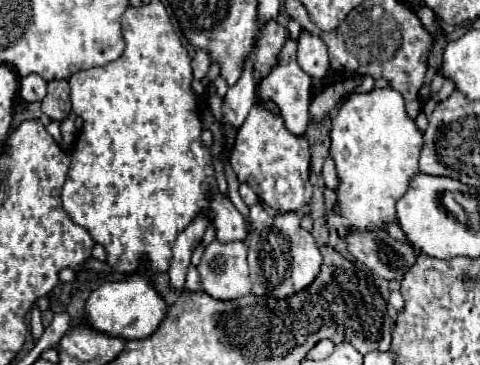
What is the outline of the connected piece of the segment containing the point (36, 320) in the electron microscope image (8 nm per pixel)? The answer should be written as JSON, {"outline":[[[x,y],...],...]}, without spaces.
{"outline":[[[34,305],[30,311],[30,331],[35,342],[37,342],[37,335],[42,335],[44,326],[41,319],[41,311]]]}

